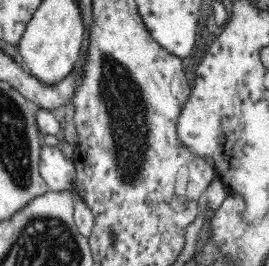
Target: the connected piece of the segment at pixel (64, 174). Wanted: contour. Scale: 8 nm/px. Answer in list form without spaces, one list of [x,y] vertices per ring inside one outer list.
[[[43,145],[39,156],[39,173],[50,191],[74,190],[77,172],[75,163],[61,151],[61,145]]]

